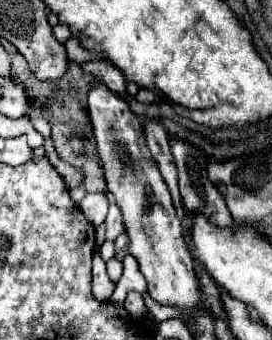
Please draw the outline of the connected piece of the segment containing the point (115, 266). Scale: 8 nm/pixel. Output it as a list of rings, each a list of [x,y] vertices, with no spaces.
[[[112,258],[106,263],[106,268],[110,279],[113,282],[117,283],[117,281],[119,281],[123,272],[122,262],[116,258]]]

